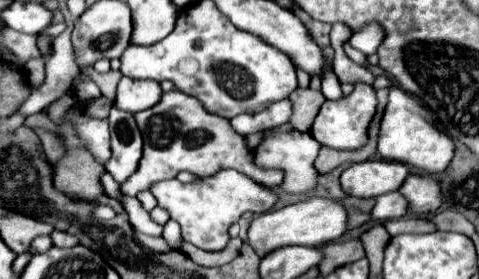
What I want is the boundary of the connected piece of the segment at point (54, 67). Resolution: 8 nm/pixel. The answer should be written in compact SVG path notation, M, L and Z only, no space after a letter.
M71 26L65 32L61 32L61 36L53 38L51 50L45 58L45 72L47 72L47 78L43 86L39 86L17 108L17 114L23 114L23 116L37 114L71 90L71 82L77 76L77 64L73 60L73 46L71 46Z

